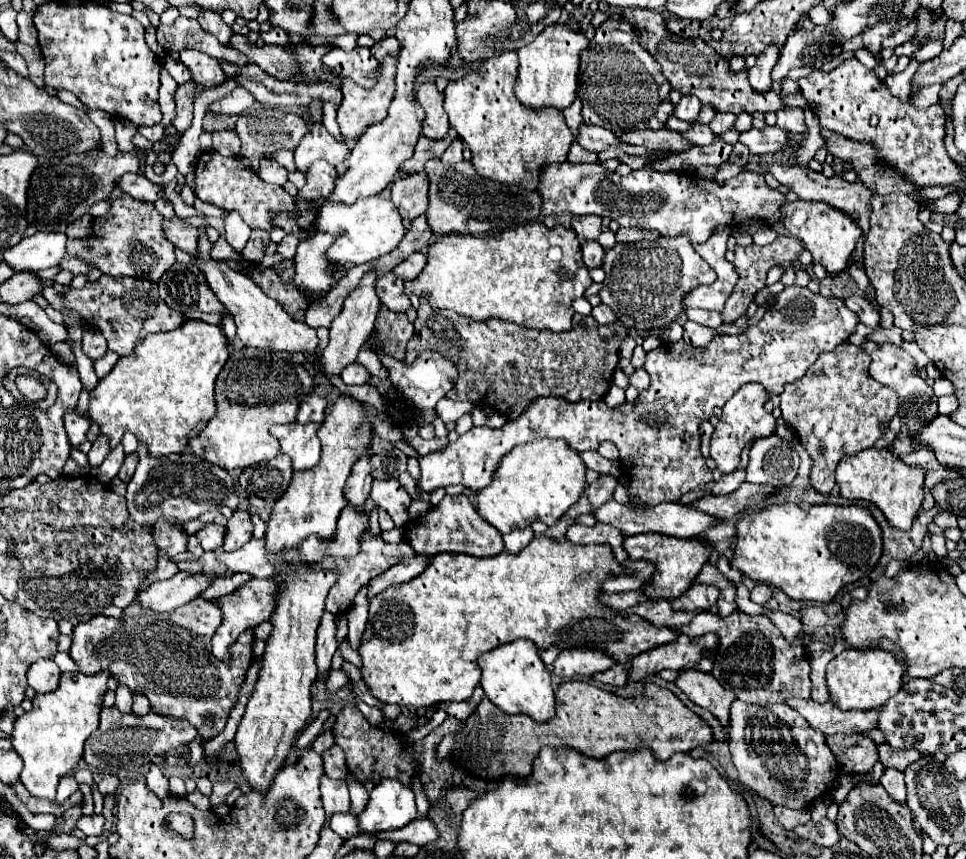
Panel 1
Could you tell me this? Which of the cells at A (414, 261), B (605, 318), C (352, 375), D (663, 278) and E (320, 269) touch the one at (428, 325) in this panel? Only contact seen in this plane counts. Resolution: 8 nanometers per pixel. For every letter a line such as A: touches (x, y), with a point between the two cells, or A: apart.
A: apart
B: touches (601, 324)
C: apart
D: touches (623, 326)
E: apart

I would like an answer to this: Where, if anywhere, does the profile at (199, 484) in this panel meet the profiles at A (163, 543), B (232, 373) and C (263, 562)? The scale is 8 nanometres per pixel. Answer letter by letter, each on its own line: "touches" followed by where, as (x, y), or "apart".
A: touches (166, 523)
B: touches (210, 462)
C: apart

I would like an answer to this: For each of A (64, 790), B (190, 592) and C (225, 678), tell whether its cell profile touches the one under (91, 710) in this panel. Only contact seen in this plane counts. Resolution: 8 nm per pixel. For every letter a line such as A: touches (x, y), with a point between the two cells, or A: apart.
A: touches (58, 782)
B: apart
C: touches (96, 674)

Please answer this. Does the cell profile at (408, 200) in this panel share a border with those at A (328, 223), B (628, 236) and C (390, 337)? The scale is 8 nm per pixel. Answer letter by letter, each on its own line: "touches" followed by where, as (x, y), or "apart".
A: touches (397, 209)
B: apart
C: apart

